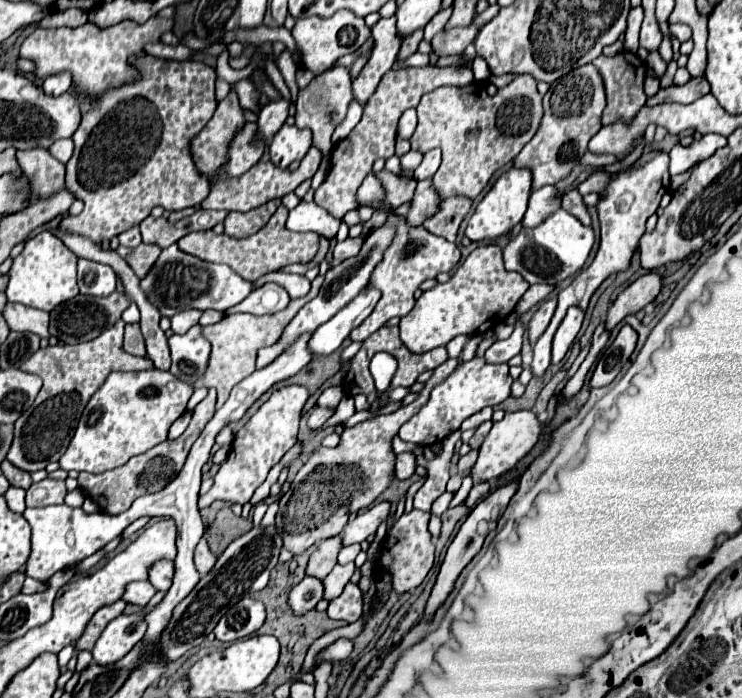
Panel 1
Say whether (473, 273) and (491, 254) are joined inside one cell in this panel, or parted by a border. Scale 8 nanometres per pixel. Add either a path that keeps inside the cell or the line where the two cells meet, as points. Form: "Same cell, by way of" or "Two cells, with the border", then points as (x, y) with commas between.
Same cell, by way of (486, 268)

